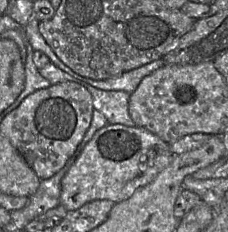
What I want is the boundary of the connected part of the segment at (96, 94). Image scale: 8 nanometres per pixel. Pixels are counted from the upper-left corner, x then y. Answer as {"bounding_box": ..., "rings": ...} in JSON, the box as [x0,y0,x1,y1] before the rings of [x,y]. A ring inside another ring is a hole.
{"bounding_box":[82,83,135,126],"rings":[[[86,83],[82,86],[92,95],[94,109],[100,111],[110,125],[135,126],[129,114],[129,93],[100,90]]]}

